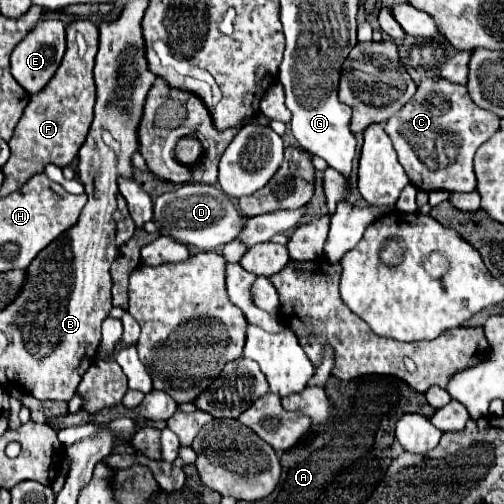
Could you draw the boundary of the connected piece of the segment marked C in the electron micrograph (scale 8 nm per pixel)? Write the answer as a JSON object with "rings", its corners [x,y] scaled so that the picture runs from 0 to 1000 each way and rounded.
{"rings":[[[841,153],[829,169],[825,188],[782,228],[774,240],[762,244],[762,260],[770,264],[790,315],[813,355],[813,363],[837,379],[861,379],[861,375],[885,375],[893,383],[925,383],[944,375],[944,351],[940,351],[940,323],[937,312],[944,296],[968,280],[984,260],[992,256],[992,232],[940,208],[921,169],[889,165],[877,153]]]}

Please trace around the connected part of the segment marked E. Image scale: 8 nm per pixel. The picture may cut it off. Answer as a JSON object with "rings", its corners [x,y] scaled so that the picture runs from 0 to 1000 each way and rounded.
{"rings":[[[87,38],[79,42],[24,101],[24,149],[28,157],[56,181],[75,185],[111,145],[123,109],[131,97],[131,69],[127,69],[127,46],[119,38]]]}

